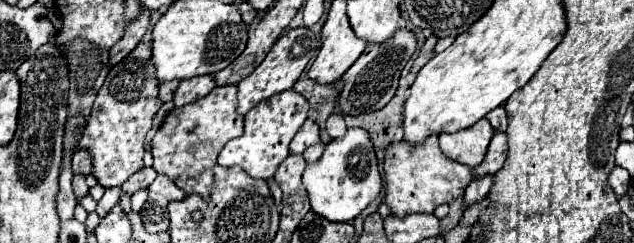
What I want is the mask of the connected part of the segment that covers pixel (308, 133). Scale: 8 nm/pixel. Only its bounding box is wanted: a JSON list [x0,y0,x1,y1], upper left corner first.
[289,119,319,155]

